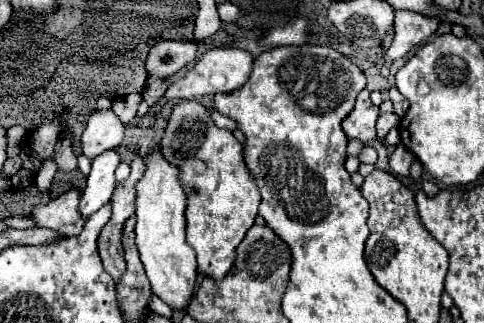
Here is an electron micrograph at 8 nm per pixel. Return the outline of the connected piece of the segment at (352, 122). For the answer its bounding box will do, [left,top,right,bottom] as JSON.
[343,88,379,142]

